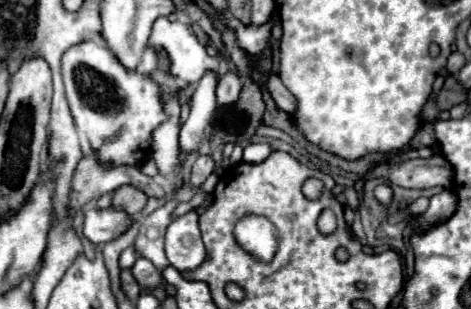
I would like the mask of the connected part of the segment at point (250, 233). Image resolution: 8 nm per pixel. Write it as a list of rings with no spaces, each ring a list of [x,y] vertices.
[[[248,215],[236,225],[238,243],[262,261],[270,261],[276,253],[276,231],[266,217]]]

